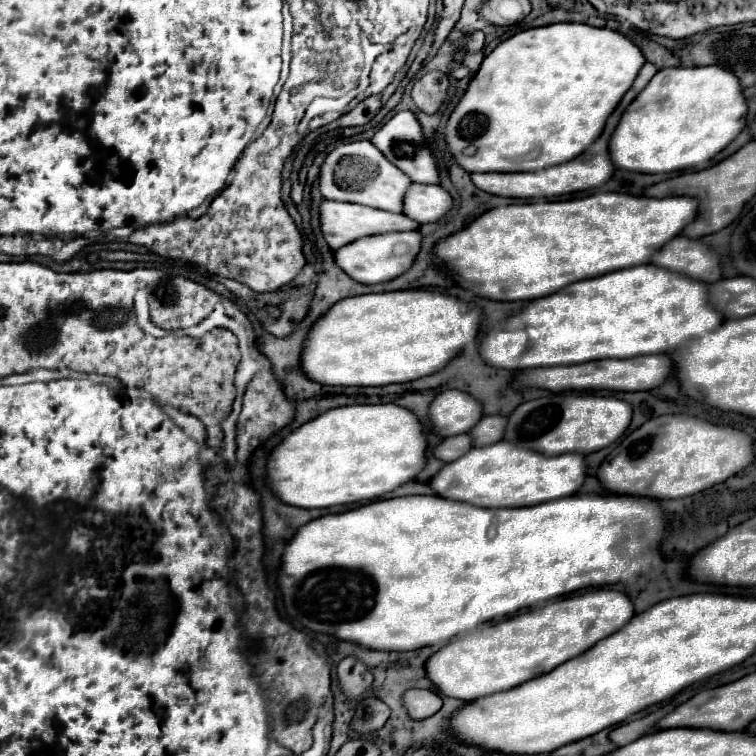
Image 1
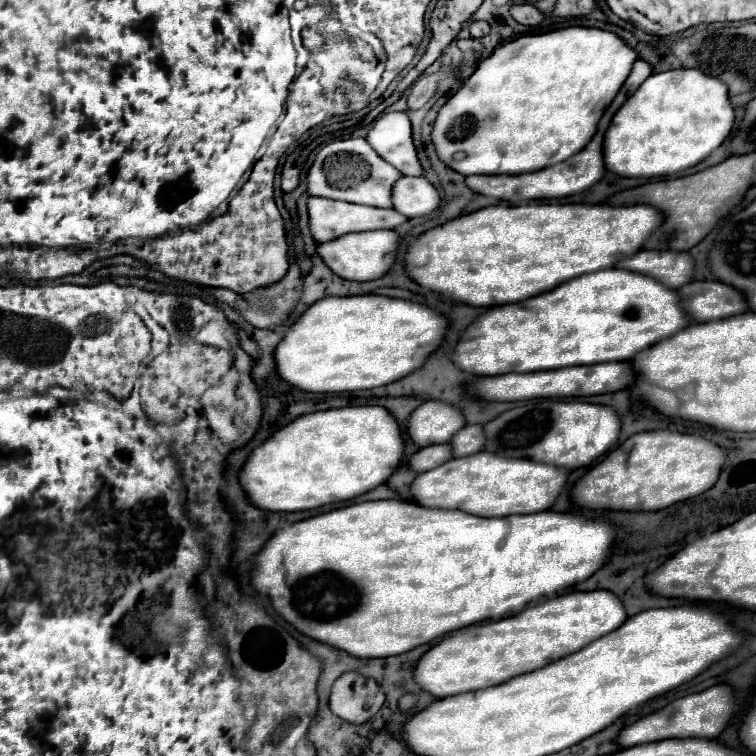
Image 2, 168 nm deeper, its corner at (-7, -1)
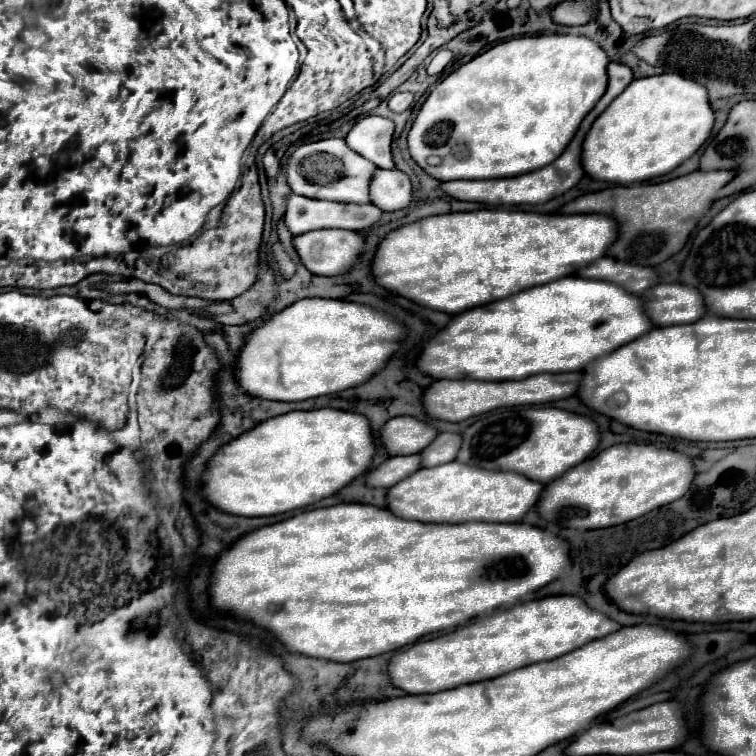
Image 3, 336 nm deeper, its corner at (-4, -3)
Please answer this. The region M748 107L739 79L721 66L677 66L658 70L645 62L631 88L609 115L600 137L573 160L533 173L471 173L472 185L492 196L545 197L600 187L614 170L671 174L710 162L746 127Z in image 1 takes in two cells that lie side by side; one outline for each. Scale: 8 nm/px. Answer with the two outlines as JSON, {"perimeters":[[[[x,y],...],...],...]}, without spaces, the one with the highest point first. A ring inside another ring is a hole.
{"perimeters":[[[[645,62],[641,67],[637,78],[633,80],[631,88],[625,92],[624,97],[621,98],[621,102],[616,105],[616,109],[609,115],[606,124],[604,125],[603,132],[600,137],[593,141],[592,145],[589,145],[588,149],[585,149],[584,153],[575,157],[573,160],[560,163],[559,165],[552,165],[546,167],[546,169],[540,169],[539,171],[533,171],[533,173],[471,173],[470,179],[472,185],[481,189],[481,191],[492,194],[492,196],[501,197],[517,197],[517,199],[525,199],[525,197],[545,197],[545,195],[565,195],[565,193],[577,193],[578,191],[587,191],[587,189],[594,189],[593,187],[600,187],[605,184],[610,177],[613,176],[614,167],[613,162],[610,159],[608,144],[613,130],[618,124],[619,119],[631,101],[639,95],[647,83],[654,77],[658,69],[655,65],[649,62]]],[[[721,66],[660,69],[622,113],[608,150],[616,170],[671,174],[710,162],[746,127],[748,107],[739,79]]]]}

